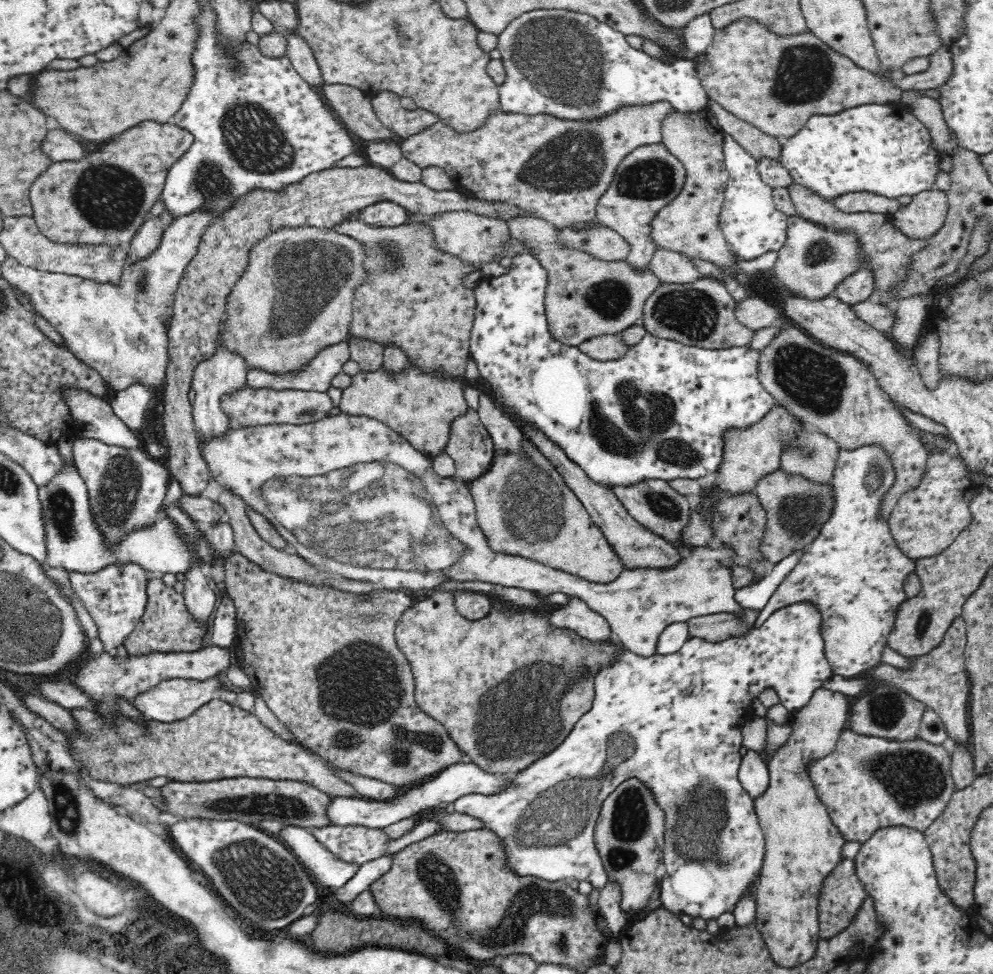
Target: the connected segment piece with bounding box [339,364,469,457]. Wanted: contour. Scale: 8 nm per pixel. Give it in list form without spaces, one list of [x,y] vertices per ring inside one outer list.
[[[383,364],[378,371],[361,370],[351,377],[350,384],[343,389],[339,408],[350,416],[367,416],[379,420],[404,437],[414,450],[433,457],[444,452],[450,440],[450,426],[469,407],[464,398],[465,388],[466,383],[460,377],[424,374],[412,364],[402,373],[389,374]]]

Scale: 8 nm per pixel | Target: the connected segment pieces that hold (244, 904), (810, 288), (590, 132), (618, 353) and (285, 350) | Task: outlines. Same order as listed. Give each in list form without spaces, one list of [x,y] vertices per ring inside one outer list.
[[[186,817],[169,826],[167,832],[167,838],[174,843],[176,849],[185,858],[190,858],[188,862],[194,862],[206,876],[210,876],[216,890],[228,900],[232,908],[236,908],[244,918],[266,926],[266,930],[282,930],[294,920],[318,912],[318,888],[314,887],[314,880],[306,873],[306,867],[283,842],[261,829],[237,820]]]
[[[800,216],[787,217],[787,227],[786,244],[778,250],[774,266],[764,275],[774,291],[822,300],[822,297],[833,295],[838,283],[850,273],[865,267],[859,257],[861,250],[855,234],[834,232]]]
[[[656,101],[645,105],[622,105],[615,111],[591,121],[584,119],[561,119],[540,113],[490,114],[486,124],[474,132],[456,132],[438,120],[424,132],[410,134],[400,144],[404,157],[424,169],[438,166],[451,178],[454,186],[470,192],[476,199],[491,203],[518,205],[532,216],[546,220],[555,228],[572,227],[572,224],[598,222],[596,204],[600,196],[608,190],[617,166],[635,148],[645,144],[662,143],[662,122],[668,114],[676,112],[668,101]]]
[[[620,333],[614,335],[596,336],[584,340],[578,349],[584,352],[589,358],[601,362],[619,360],[628,352],[629,346],[624,343]]]
[[[314,226],[284,227],[271,232],[256,244],[253,244],[244,272],[234,283],[230,295],[226,297],[226,314],[216,343],[221,344],[230,353],[236,353],[236,355],[242,357],[246,361],[249,370],[264,371],[271,374],[298,374],[301,371],[304,373],[307,365],[321,352],[322,348],[348,341],[353,315],[354,289],[365,281],[367,275],[367,270],[363,266],[364,257],[365,246],[363,244],[345,234],[334,232],[333,228],[316,228]]]

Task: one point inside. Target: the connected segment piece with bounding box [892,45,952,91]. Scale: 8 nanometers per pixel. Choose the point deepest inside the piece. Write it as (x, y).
(939, 69)

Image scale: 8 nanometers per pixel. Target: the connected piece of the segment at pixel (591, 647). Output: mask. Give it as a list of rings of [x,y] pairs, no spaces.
[[[434,591],[430,596],[417,598],[412,608],[408,608],[398,624],[396,624],[396,643],[398,649],[406,655],[410,669],[414,673],[414,699],[416,704],[426,714],[434,717],[447,728],[452,740],[462,749],[466,758],[477,764],[489,774],[514,776],[522,773],[530,764],[540,760],[542,756],[550,754],[554,748],[558,748],[560,742],[566,740],[566,736],[572,732],[574,724],[592,708],[595,696],[594,678],[598,676],[598,670],[606,664],[612,664],[618,656],[618,645],[612,641],[591,641],[582,638],[578,633],[567,628],[556,628],[550,624],[548,612],[536,612],[524,608],[516,608],[515,611],[491,605],[490,612],[480,620],[468,620],[464,618],[454,605],[454,593],[452,591]]]

